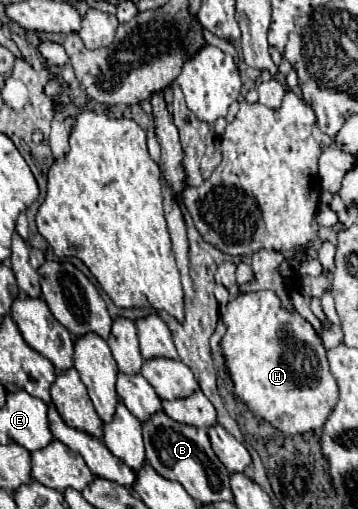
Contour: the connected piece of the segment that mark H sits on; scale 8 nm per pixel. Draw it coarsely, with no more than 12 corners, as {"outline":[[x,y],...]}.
{"outline":[[272,290],[222,316],[234,394],[284,434],[338,402],[318,332]]}

